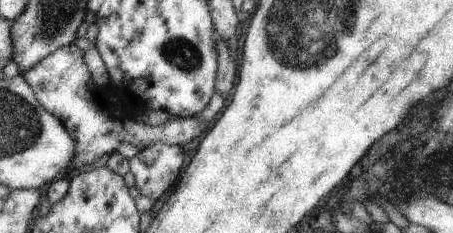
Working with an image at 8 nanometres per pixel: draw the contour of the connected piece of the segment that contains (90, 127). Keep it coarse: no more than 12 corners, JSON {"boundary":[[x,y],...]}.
{"boundary":[[61,47],[22,75],[77,141],[68,169],[120,143],[180,146],[193,117],[150,126],[117,113],[85,50]]}

